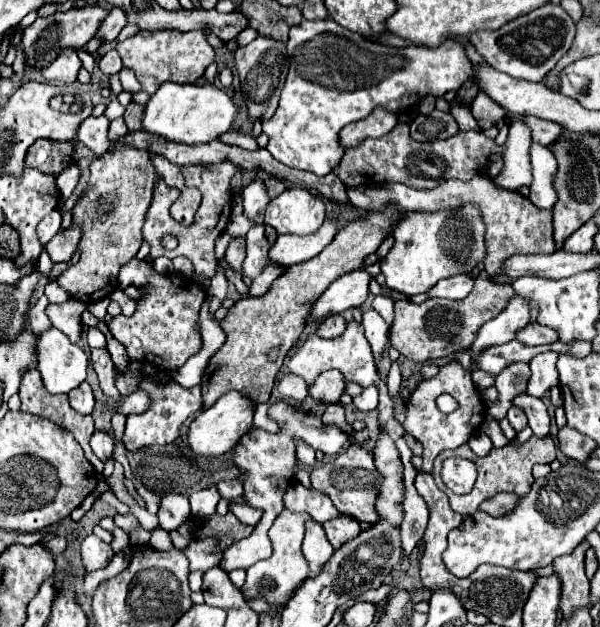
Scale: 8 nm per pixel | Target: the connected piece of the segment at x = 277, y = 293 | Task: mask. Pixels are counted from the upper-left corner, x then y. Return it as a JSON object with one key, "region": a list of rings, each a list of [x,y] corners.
{"region":[[[386,209],[384,213],[368,213],[368,217],[348,223],[346,227],[342,227],[342,231],[336,233],[332,245],[328,245],[328,249],[324,249],[320,257],[314,257],[304,265],[288,267],[284,275],[280,275],[272,283],[266,295],[244,297],[234,303],[234,307],[228,309],[228,315],[220,321],[220,327],[226,333],[226,343],[210,357],[208,367],[202,375],[200,387],[204,409],[212,407],[218,397],[226,395],[228,391],[238,391],[252,401],[268,403],[276,375],[288,351],[296,345],[316,297],[324,293],[324,289],[328,289],[328,285],[334,283],[336,277],[360,269],[364,265],[364,259],[374,253],[390,235],[394,223],[398,223],[398,217],[396,213],[392,213],[392,209]]]}

